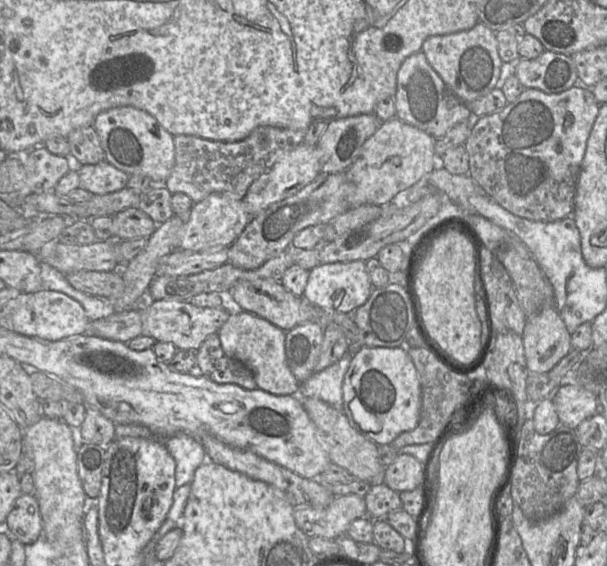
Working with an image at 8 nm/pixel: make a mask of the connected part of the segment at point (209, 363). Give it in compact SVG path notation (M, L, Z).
M218 332L209 335L195 354L197 372L210 380L219 384L235 384L246 390L258 388L252 371L224 353Z

